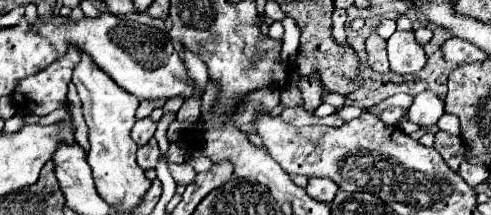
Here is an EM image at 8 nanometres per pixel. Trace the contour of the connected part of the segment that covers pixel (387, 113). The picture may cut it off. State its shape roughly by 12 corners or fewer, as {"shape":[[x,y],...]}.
{"shape":[[389,107],[379,113],[387,125],[395,125],[403,117],[401,107]]}

